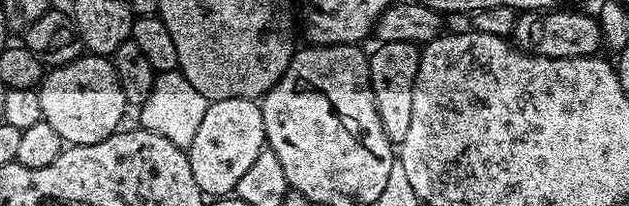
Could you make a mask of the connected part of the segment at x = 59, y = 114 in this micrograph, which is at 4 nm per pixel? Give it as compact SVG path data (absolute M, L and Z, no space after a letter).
M90 52L84 53L83 57L73 60L69 64L48 69L37 89L41 96L43 121L53 124L57 136L61 136L64 143L73 146L97 144L108 138L110 134L116 133L124 125L123 113L128 113L129 110L125 92L121 92L121 84L115 71L114 61L110 57Z

